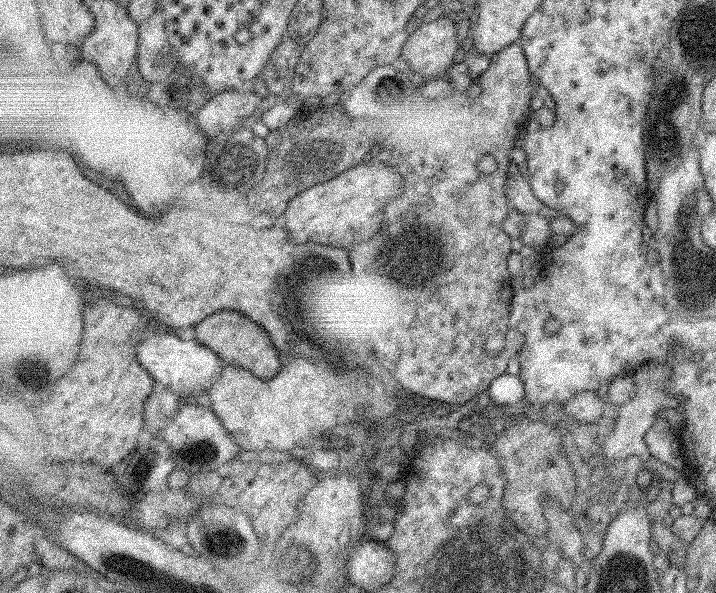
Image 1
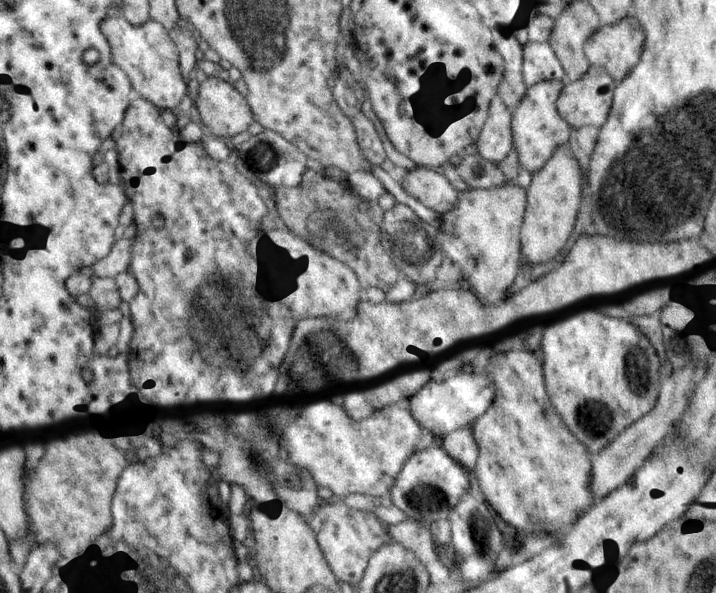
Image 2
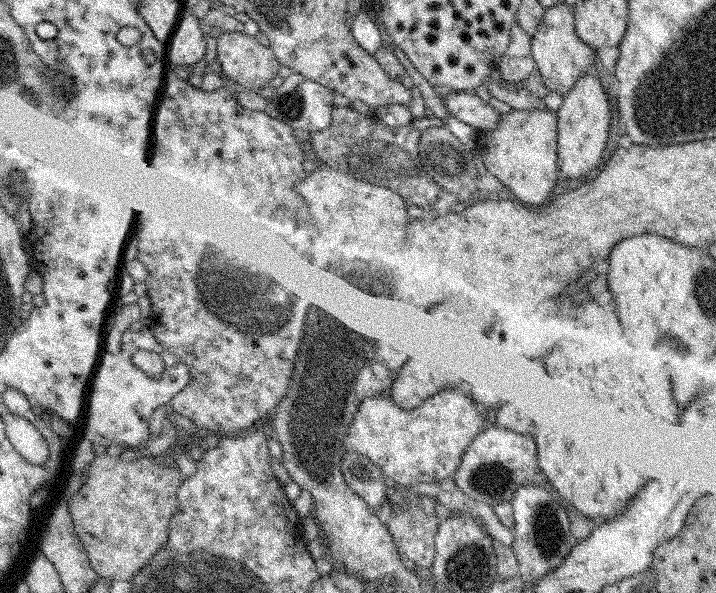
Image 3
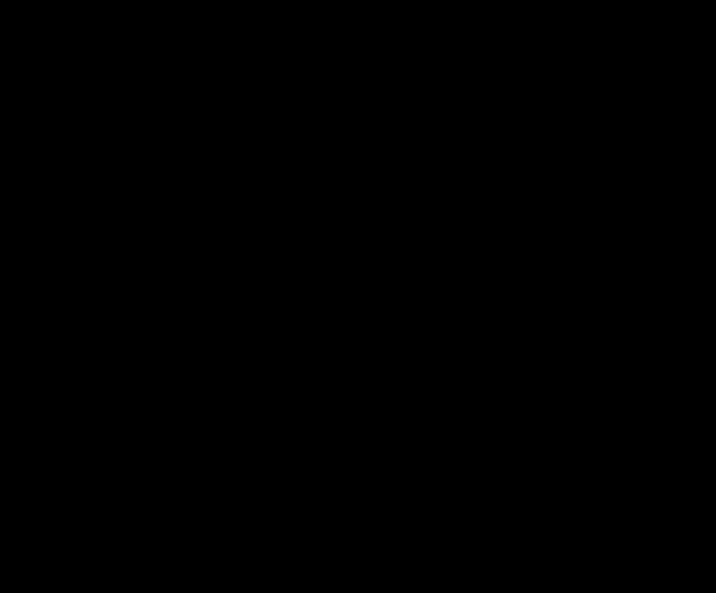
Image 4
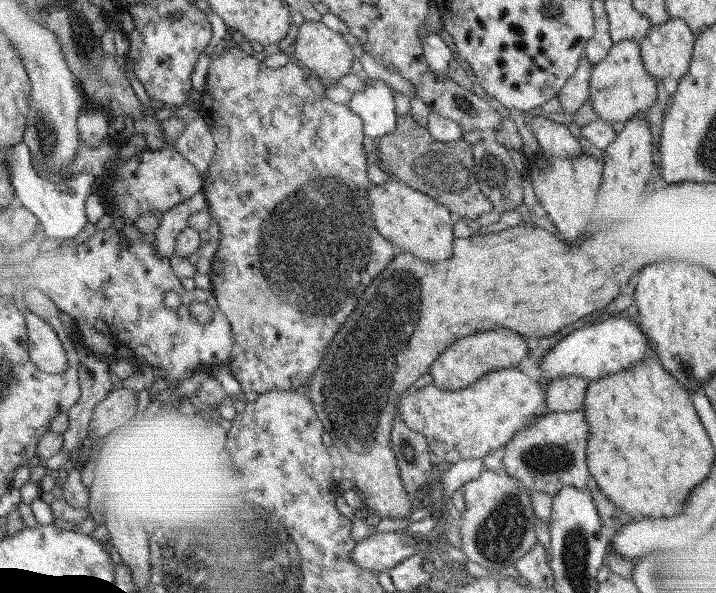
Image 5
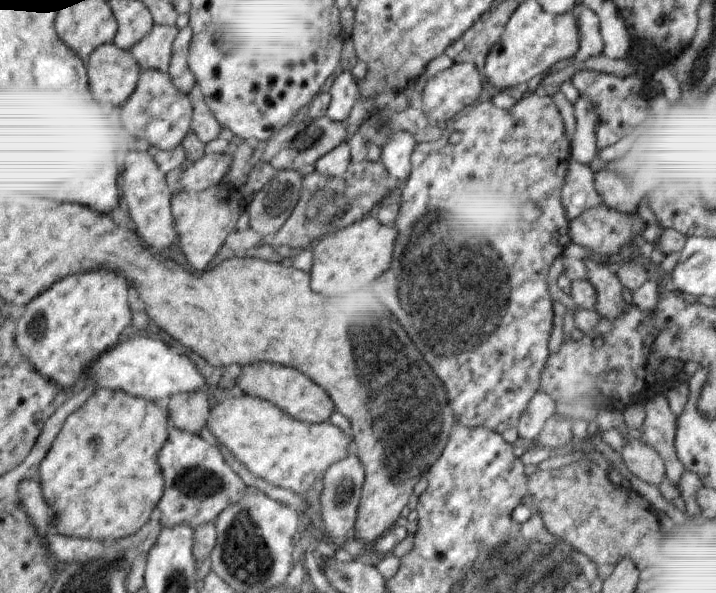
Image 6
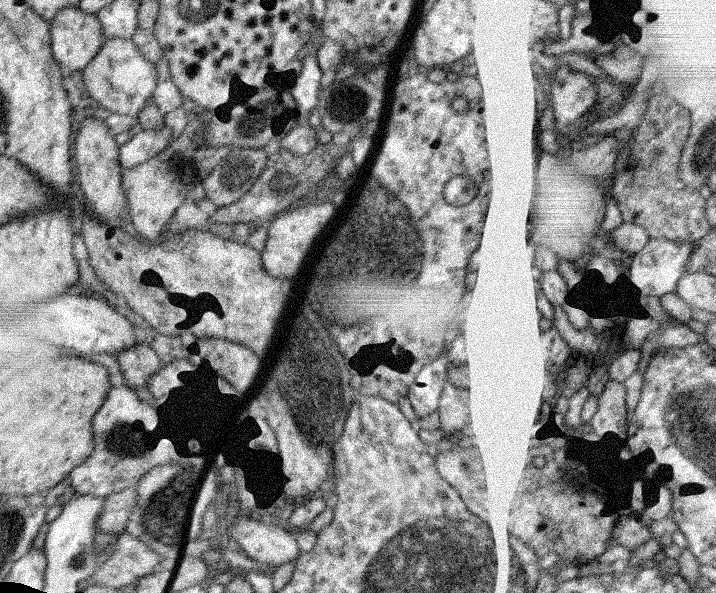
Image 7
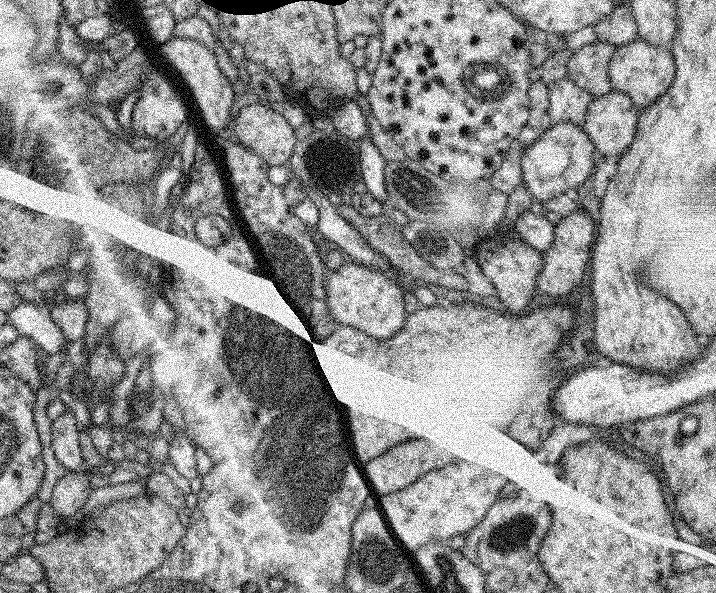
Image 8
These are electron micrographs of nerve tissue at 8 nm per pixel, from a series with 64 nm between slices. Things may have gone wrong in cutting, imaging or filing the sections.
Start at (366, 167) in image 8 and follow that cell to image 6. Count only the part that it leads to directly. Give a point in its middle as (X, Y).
(345, 90)

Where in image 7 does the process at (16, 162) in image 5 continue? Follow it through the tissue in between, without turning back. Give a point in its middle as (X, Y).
(657, 269)

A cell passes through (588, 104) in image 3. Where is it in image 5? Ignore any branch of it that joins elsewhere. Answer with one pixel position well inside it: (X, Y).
(626, 160)

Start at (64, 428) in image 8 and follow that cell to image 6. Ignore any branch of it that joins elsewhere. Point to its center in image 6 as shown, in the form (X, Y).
(659, 430)

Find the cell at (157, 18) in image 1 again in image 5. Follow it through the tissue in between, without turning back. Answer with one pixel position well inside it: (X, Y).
(572, 94)

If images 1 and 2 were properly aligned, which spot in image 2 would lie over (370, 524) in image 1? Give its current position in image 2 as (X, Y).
(247, 565)

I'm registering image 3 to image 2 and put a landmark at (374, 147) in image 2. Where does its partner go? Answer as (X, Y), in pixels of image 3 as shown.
(400, 76)

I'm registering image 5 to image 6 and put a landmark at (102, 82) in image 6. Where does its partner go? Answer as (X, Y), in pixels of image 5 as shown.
(675, 62)

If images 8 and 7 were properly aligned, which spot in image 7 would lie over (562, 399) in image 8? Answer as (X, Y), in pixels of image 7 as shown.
(112, 327)

